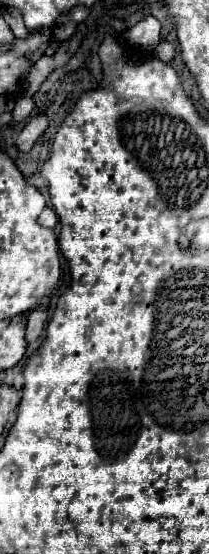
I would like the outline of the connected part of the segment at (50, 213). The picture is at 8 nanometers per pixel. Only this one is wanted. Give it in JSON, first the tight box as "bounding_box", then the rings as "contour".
{"bounding_box":[37,207,57,229],"contour":[[[45,207],[45,209],[43,209],[43,213],[39,215],[37,223],[39,223],[39,225],[43,225],[43,227],[53,229],[53,227],[57,225],[57,215],[55,215],[55,211],[53,211],[51,207]]]}

